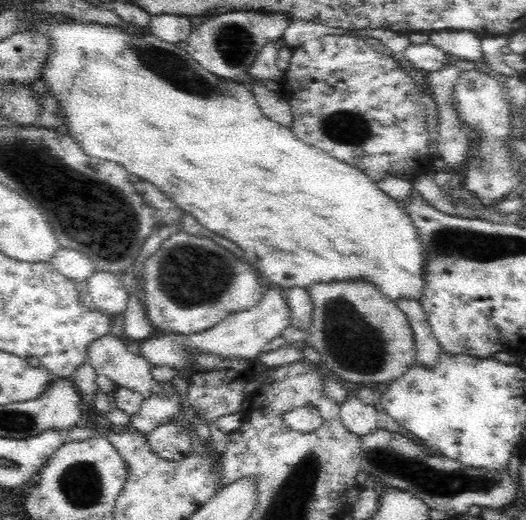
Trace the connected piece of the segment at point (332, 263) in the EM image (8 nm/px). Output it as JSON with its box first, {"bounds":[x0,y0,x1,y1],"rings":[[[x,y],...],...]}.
{"bounds":[21,18,427,303],"rings":[[[29,18],[28,20],[29,22],[23,29],[24,32],[21,33],[43,33],[50,36],[51,54],[47,58],[47,64],[45,64],[40,78],[49,87],[48,93],[59,101],[59,105],[63,106],[63,110],[65,110],[63,122],[65,122],[65,126],[69,126],[69,134],[79,140],[81,150],[85,154],[101,158],[101,160],[115,160],[117,164],[123,164],[131,174],[153,182],[179,208],[183,208],[186,213],[193,214],[205,228],[229,238],[241,250],[245,250],[247,262],[255,268],[257,274],[269,278],[275,286],[285,286],[283,289],[294,287],[306,289],[313,282],[367,280],[367,282],[375,284],[377,291],[393,303],[400,299],[419,302],[422,300],[426,284],[423,276],[425,276],[427,253],[425,253],[425,246],[419,241],[419,231],[411,221],[411,217],[405,212],[403,204],[379,190],[378,182],[371,182],[363,172],[359,172],[358,168],[333,158],[320,148],[305,144],[295,136],[290,128],[267,118],[261,112],[250,85],[218,77],[203,68],[185,48],[163,42],[152,34],[139,36],[139,38],[131,37],[127,35],[125,30],[113,25],[101,25],[97,22],[74,19],[69,19],[67,23],[44,21],[40,18]]]}

